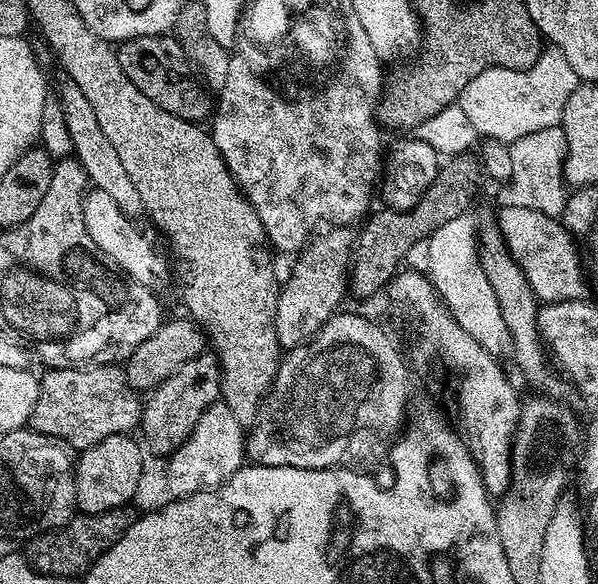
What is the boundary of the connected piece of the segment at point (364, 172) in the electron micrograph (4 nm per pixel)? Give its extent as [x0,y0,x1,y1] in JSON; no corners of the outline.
[212,61,384,253]

